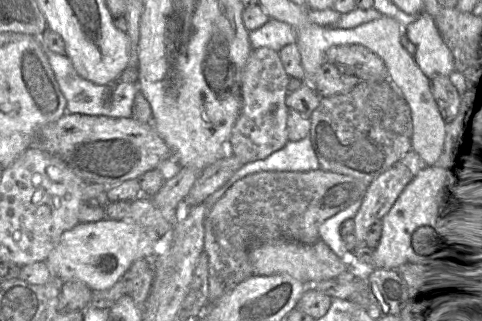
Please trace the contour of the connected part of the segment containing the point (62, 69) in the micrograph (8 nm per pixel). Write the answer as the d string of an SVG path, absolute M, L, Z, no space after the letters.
M42 45L54 73L58 86L66 99L66 112L91 116L107 116L112 118L129 118L132 116L132 104L139 91L137 84L119 82L116 85L97 85L77 74L66 55L59 55Z

